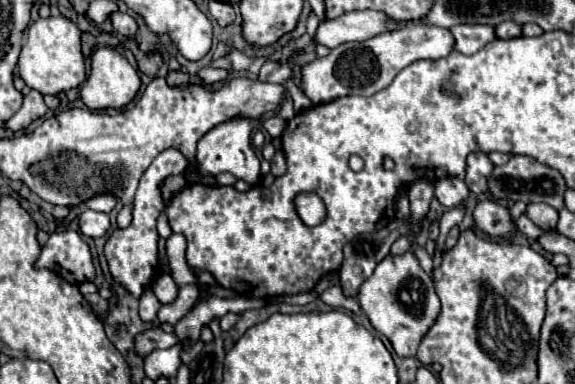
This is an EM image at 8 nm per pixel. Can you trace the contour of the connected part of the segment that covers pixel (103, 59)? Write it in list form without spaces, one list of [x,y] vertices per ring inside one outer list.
[[[99,47],[91,57],[91,73],[87,81],[81,85],[81,101],[89,109],[121,109],[133,101],[141,87],[141,79],[137,71],[129,65],[129,61],[109,47]]]

